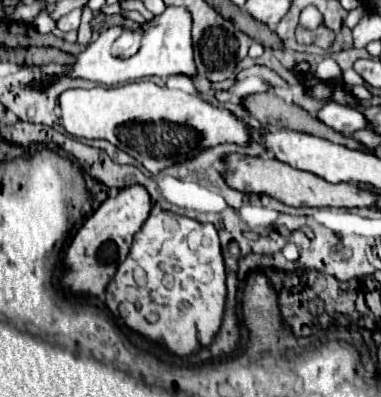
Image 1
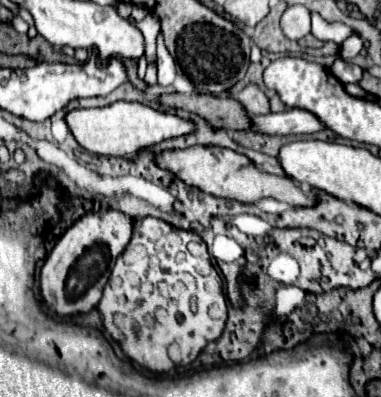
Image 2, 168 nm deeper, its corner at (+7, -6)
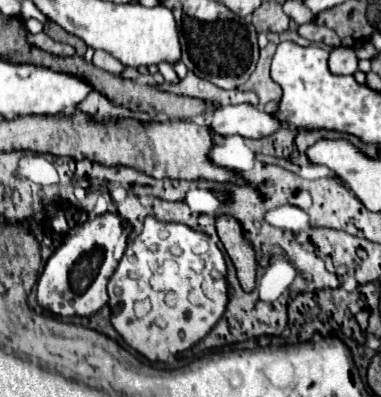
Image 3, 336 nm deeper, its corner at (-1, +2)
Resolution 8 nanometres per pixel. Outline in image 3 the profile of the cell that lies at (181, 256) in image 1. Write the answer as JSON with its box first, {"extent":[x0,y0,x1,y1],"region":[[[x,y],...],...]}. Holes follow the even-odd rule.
{"extent":[108,216,228,362],"region":[[[148,216],[144,220],[142,232],[128,242],[122,260],[108,282],[112,326],[124,338],[124,342],[144,358],[152,362],[164,362],[170,354],[192,348],[222,318],[228,302],[224,272],[226,264],[222,252],[204,232],[196,232],[178,222],[158,222],[154,216]],[[138,302],[148,304],[148,310],[144,310],[144,314],[138,310]]]}

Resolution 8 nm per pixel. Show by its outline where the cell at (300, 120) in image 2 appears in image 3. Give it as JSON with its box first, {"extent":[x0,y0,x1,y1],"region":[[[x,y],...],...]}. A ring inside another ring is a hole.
{"extent":[210,104,280,138],"region":[[[240,104],[240,106],[220,106],[212,112],[210,132],[220,136],[240,134],[244,138],[262,138],[280,128],[280,122],[266,114],[262,108]]]}

